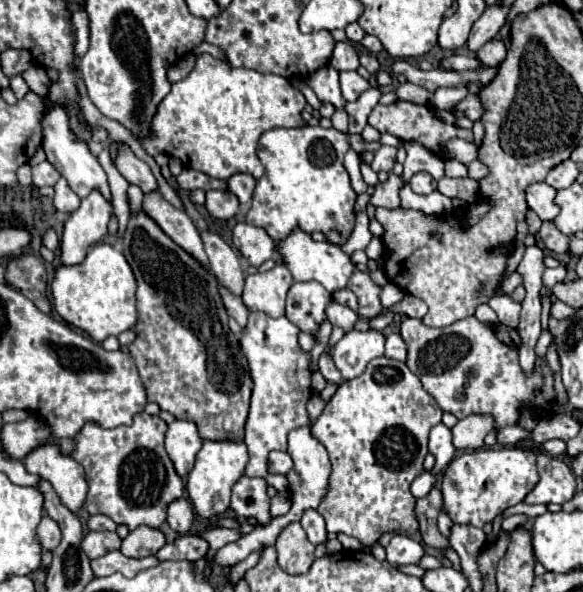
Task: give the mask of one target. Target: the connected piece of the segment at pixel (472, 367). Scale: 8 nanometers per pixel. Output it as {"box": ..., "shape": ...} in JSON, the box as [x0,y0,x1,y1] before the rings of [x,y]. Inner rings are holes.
{"box":[400,315,564,429],"shape":[[[474,315],[440,329],[424,325],[422,319],[406,317],[400,335],[408,345],[406,365],[410,371],[418,375],[424,389],[436,399],[440,409],[458,419],[470,413],[490,413],[496,417],[496,429],[502,429],[518,421],[522,405],[526,405],[538,419],[564,413],[554,397],[550,369],[536,367],[534,375],[526,377],[518,365],[518,353],[500,343],[494,329],[480,323]]]}

